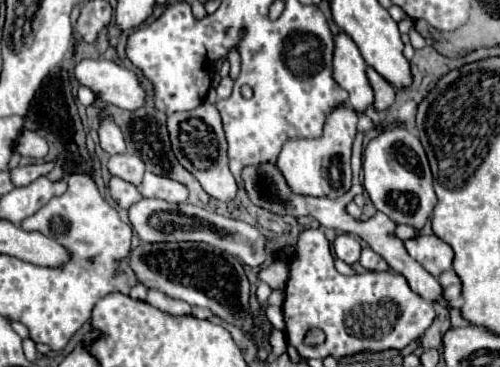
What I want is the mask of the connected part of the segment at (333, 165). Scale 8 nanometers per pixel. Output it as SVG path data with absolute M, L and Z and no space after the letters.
M336 105L336 109L332 109L332 113L328 113L326 117L320 137L288 139L284 143L276 165L280 167L282 175L286 177L294 193L334 199L350 191L352 187L350 155L352 155L352 141L356 137L356 121L358 121L358 115L352 107Z

